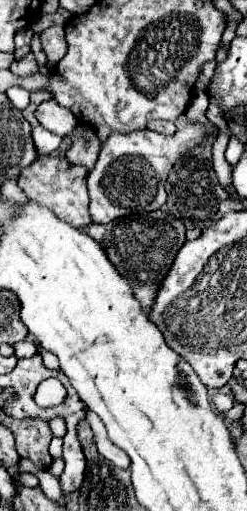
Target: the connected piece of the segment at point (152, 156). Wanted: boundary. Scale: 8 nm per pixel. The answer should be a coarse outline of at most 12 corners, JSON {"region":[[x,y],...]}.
{"region":[[114,133],[88,175],[92,223],[166,203],[166,177],[204,141]]}

